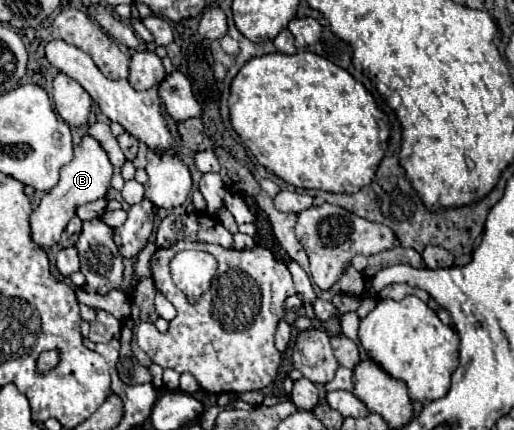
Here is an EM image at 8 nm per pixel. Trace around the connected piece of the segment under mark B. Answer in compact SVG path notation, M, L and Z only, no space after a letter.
M84 135L80 139L80 143L74 145L74 159L68 165L62 167L58 185L54 189L50 189L42 197L40 205L32 211L30 225L32 225L32 237L34 237L34 241L42 249L50 249L54 243L58 243L60 235L62 235L62 231L66 227L66 223L76 215L76 209L80 205L106 197L106 193L110 189L112 171L114 171L114 167L110 163L106 151L100 147L100 143L94 137Z

